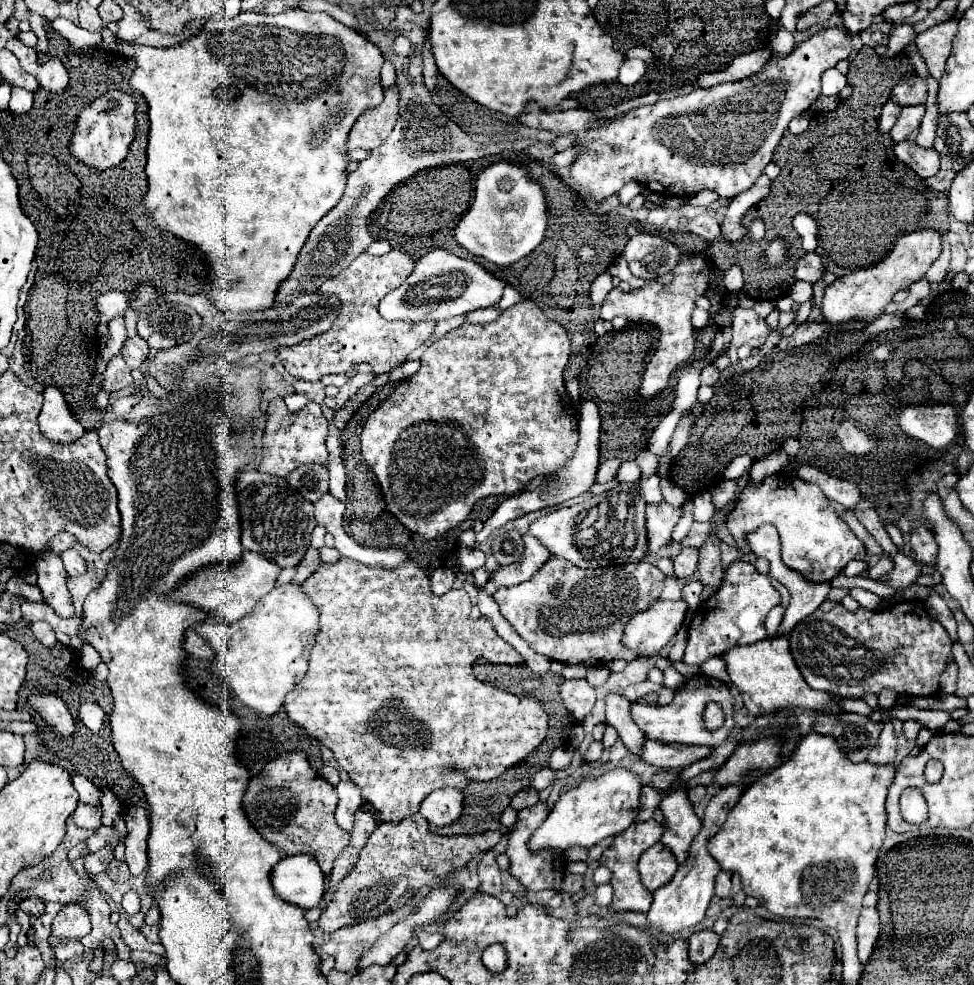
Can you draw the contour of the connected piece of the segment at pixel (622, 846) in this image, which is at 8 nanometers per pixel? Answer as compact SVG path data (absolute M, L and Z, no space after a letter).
M653 818L651 820L645 820L645 822L633 822L625 832L617 834L611 842L611 846L603 852L601 856L601 864L603 866L609 866L611 872L613 872L613 880L611 880L611 886L615 888L615 896L613 896L613 902L611 902L611 908L613 910L641 910L641 912L647 912L651 902L653 902L653 894L647 892L645 886L639 886L641 880L639 880L639 870L637 870L637 862L639 862L639 856L651 848L653 844L659 842L659 834L661 834L661 824L657 824Z

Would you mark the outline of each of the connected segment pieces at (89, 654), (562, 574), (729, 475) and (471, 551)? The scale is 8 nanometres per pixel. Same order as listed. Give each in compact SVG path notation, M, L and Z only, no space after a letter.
M83 645L81 649L80 661L87 670L95 670L97 664L101 662L101 657L96 650L90 645Z
M551 558L527 582L501 586L493 598L509 624L529 646L563 664L605 666L611 660L635 660L637 652L621 644L625 624L637 612L649 608L663 592L665 574L647 562L577 568L565 558Z
M737 456L737 458L733 458L733 462L723 472L723 480L737 480L745 470L751 468L751 464L753 464L753 460L749 456Z
M463 548L461 552L459 552L459 566L463 566L463 568L467 568L467 570L475 570L475 568L481 568L483 564L485 564L485 552L481 552L481 550L475 550L475 548Z

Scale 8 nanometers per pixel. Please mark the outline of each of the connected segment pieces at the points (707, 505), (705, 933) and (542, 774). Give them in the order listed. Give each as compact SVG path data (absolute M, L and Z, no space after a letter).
M707 492L695 496L693 504L695 504L695 508L693 508L693 518L695 518L697 522L709 522L709 520L715 516L715 512L717 512L717 510L713 508L713 504L709 502L709 494L707 494Z
M711 928L693 932L689 936L689 958L695 962L695 966L703 964L717 950L717 944L719 944L719 936Z
M543 768L543 770L539 770L535 776L533 776L533 782L531 782L531 786L535 788L535 790L543 790L549 782L551 782L551 778L553 778L553 770L549 770L549 768Z

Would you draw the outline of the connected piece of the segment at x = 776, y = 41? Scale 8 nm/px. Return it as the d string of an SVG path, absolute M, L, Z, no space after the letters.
M779 26L777 36L773 38L771 46L773 46L773 56L785 56L795 46L795 38L791 36L791 32L787 32L783 26Z

